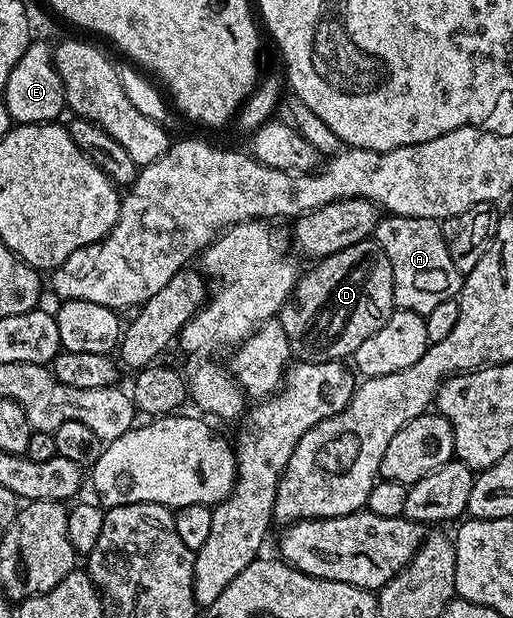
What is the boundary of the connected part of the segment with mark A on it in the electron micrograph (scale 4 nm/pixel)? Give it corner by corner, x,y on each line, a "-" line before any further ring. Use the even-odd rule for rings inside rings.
385,216
378,221
375,241
387,252
387,260
391,260
393,269
393,304
402,310
410,310
416,314
429,314
435,304
443,304
456,299
461,293
463,275
455,268
451,260
451,252
445,243
441,231
441,222
436,218
402,218

